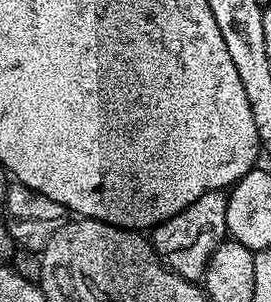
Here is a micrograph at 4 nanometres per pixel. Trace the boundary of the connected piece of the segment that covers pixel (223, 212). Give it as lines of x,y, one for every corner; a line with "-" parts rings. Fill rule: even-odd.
224,191
208,192
203,198
195,198
187,210
179,210
171,218
157,225
151,232
153,249
165,262
165,267
179,274
184,280
200,281
207,270
211,254
227,236
227,206

